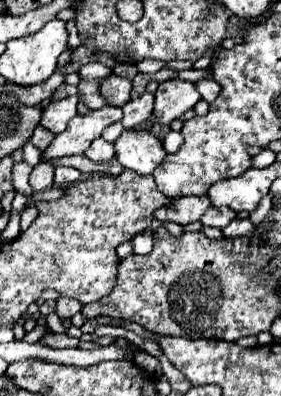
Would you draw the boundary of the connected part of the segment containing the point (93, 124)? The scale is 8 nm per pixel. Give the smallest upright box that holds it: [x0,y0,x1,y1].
[41,107,123,161]

